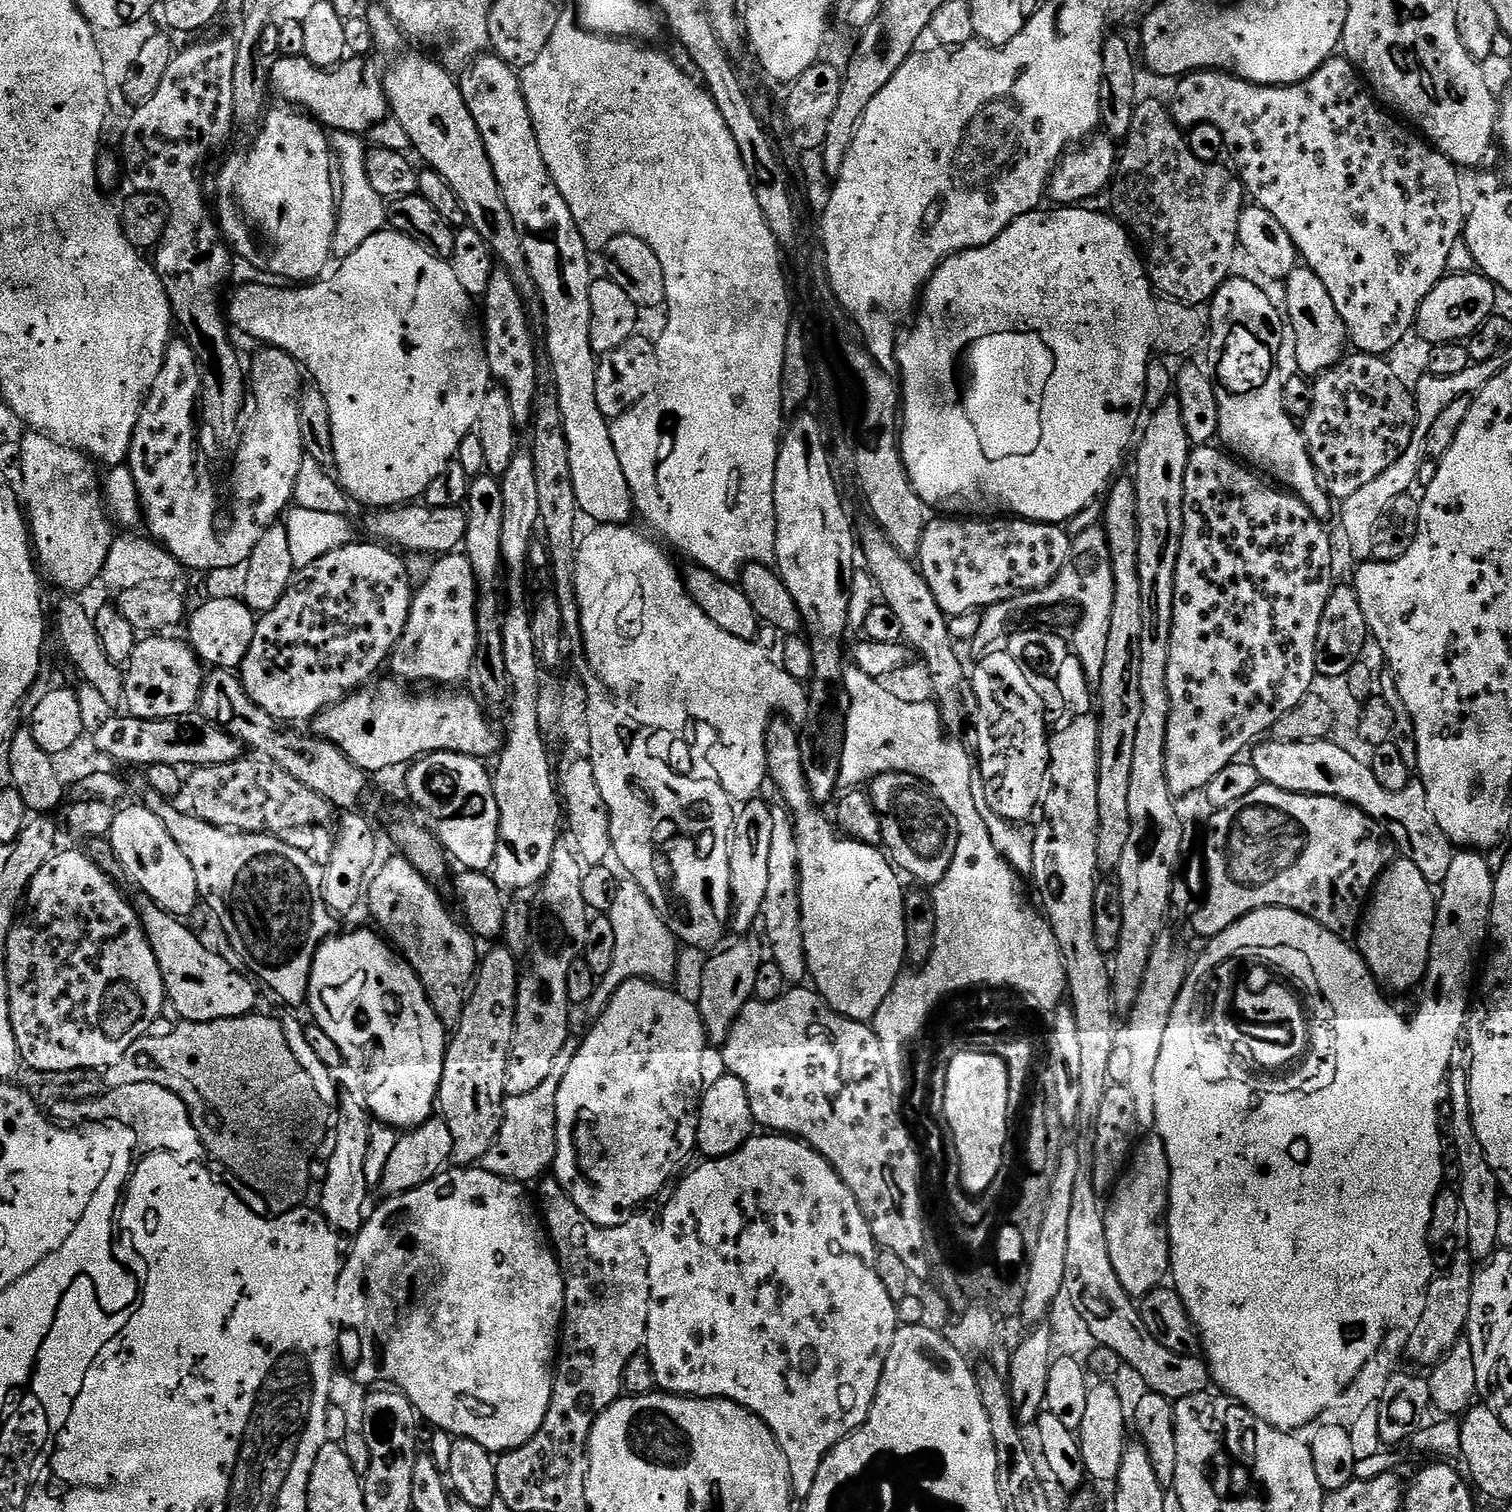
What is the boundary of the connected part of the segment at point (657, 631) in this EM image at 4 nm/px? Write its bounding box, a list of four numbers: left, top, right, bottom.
[575,524,804,802]

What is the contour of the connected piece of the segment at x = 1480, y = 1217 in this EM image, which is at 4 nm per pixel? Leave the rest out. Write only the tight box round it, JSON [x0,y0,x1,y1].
[1446,1066,1502,1262]

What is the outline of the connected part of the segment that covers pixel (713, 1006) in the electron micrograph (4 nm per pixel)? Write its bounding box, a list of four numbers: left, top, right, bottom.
[698,940,762,1046]

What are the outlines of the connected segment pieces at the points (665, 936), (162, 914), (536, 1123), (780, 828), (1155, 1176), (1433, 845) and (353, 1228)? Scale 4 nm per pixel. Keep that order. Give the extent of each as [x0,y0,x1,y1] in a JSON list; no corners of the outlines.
[[586,878,678,1016],[134,894,256,1022],[480,1038,580,1184],[760,804,808,986],[1104,1134,1172,1298],[1250,738,1454,886],[318,1098,370,1238]]

